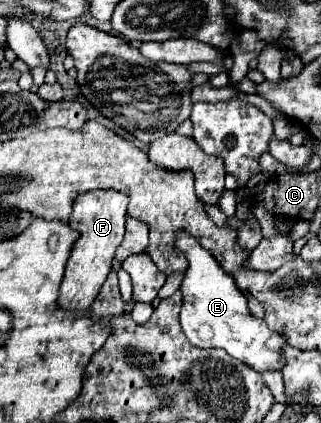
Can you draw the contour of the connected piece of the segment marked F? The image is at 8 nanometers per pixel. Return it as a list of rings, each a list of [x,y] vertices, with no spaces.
[[[93,189],[77,195],[73,203],[73,213],[69,217],[69,225],[81,233],[81,237],[75,241],[71,257],[65,267],[65,277],[59,289],[57,305],[63,311],[77,311],[87,313],[93,299],[97,297],[101,285],[105,283],[111,261],[115,257],[115,249],[123,241],[125,233],[125,217],[127,217],[127,203],[129,195],[125,191],[109,191],[109,189]]]

